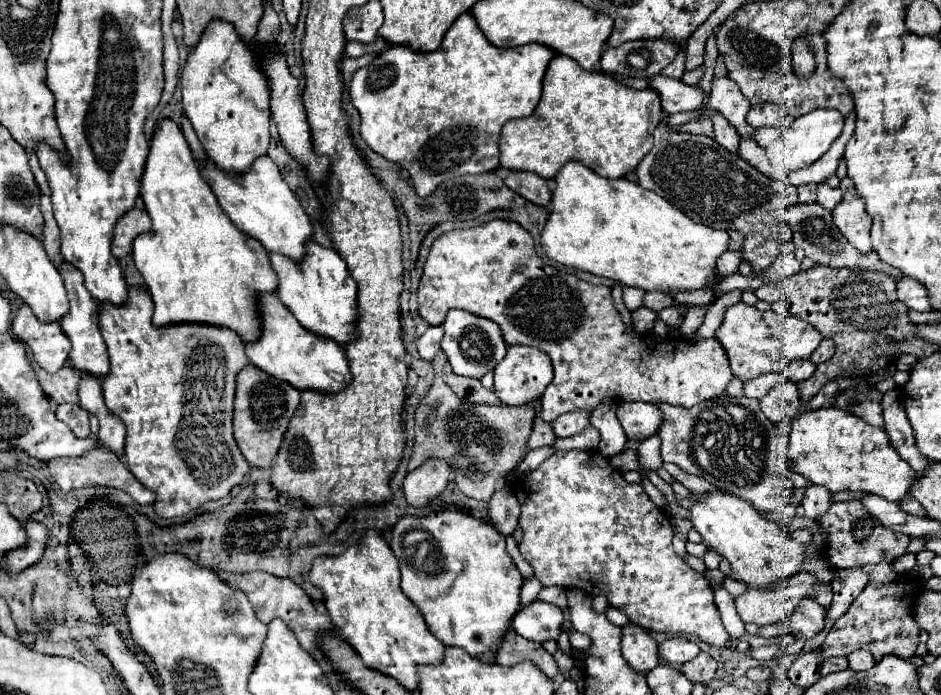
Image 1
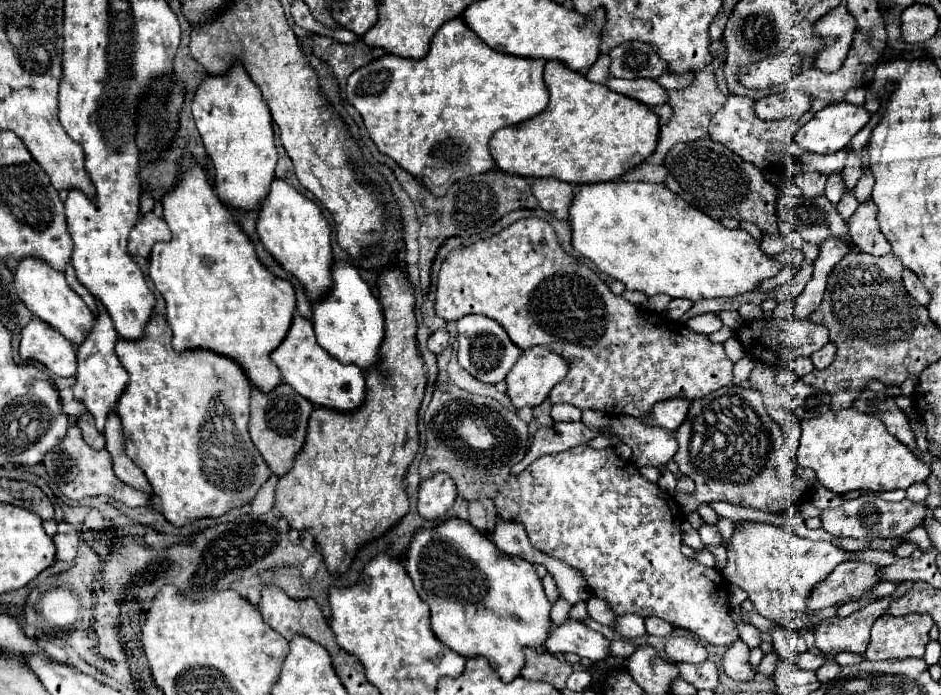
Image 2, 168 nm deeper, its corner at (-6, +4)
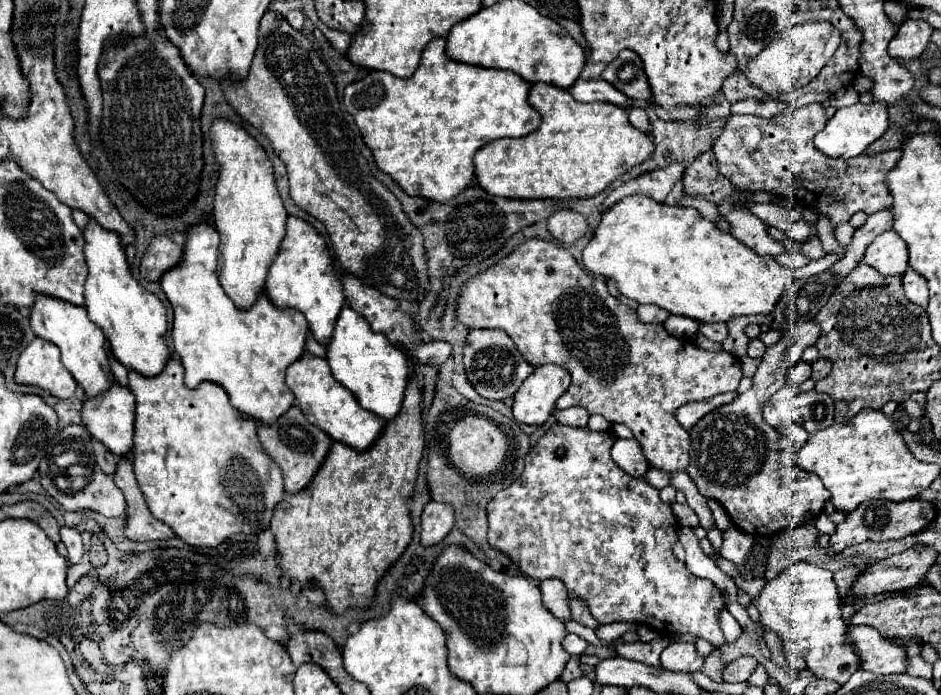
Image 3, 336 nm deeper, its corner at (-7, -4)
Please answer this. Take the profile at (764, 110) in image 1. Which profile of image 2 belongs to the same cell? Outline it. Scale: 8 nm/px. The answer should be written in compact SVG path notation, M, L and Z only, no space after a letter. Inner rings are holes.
M785 91L779 95L767 95L755 103L755 115L765 121L777 121L777 119L799 119L803 113L807 113L811 107L809 97L805 91Z

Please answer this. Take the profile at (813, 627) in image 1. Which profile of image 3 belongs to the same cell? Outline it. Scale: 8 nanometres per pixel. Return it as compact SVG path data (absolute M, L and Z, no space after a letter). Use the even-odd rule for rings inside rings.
M850 625L850 639L860 653L862 669L876 675L906 673L906 651L900 645L886 641L874 627Z

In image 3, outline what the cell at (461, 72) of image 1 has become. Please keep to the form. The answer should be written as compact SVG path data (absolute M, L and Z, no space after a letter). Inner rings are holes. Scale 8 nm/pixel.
M432 39L422 51L422 61L410 79L398 79L384 71L370 71L364 79L344 89L344 107L354 117L366 147L372 151L376 167L390 175L408 195L448 203L454 195L474 185L472 159L480 147L502 137L524 137L532 133L540 115L528 103L530 83L512 71L484 69L450 61L444 53L446 41Z

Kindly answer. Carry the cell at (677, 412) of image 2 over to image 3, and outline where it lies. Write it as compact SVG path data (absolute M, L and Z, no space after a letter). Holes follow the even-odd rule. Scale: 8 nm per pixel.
M722 393L722 395L716 395L712 399L706 399L706 401L698 401L698 403L688 403L684 407L678 409L676 413L676 419L680 421L682 427L690 429L694 423L698 423L698 419L702 419L704 415L708 415L710 411L714 411L716 407L720 405L726 405L726 403L732 403L734 399L738 397L738 393Z

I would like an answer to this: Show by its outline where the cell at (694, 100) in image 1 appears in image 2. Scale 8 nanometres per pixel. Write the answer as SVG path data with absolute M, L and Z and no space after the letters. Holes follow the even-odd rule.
M611 79L607 87L623 95L629 95L645 105L649 103L649 107L669 103L665 87L661 87L655 79Z

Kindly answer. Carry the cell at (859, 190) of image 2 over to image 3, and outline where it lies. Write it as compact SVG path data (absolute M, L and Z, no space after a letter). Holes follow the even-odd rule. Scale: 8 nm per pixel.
M810 103L806 107L798 109L786 109L782 115L776 115L774 119L762 119L762 117L752 117L752 115L730 115L722 135L714 141L714 155L718 161L718 173L722 173L730 183L734 183L736 189L744 191L768 191L774 195L794 195L800 201L804 201L808 207L816 209L820 215L830 219L832 229L838 223L848 221L854 213L864 211L868 215L892 207L890 191L886 187L886 175L898 165L898 159L902 157L902 149L890 149L890 151L880 151L874 155L862 155L854 159L834 159L828 155L822 155L814 147L814 135L826 127L828 117L826 109L820 103Z

